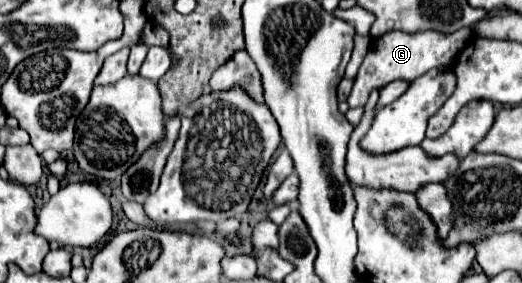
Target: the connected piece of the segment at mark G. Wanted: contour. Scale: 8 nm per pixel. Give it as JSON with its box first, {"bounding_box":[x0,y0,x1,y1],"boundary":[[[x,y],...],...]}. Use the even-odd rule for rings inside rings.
{"bounding_box":[347,28,471,108],"boundary":[[[461,28],[459,32],[453,32],[453,34],[431,32],[431,30],[429,32],[417,32],[417,34],[405,34],[405,32],[395,32],[395,30],[385,32],[383,36],[379,36],[371,42],[371,46],[365,54],[365,60],[363,60],[355,80],[353,80],[353,90],[347,98],[349,108],[365,106],[371,90],[375,90],[375,88],[379,90],[393,80],[413,82],[415,78],[423,76],[431,68],[455,62],[455,58],[469,44],[469,40],[471,40],[471,28]]]}

